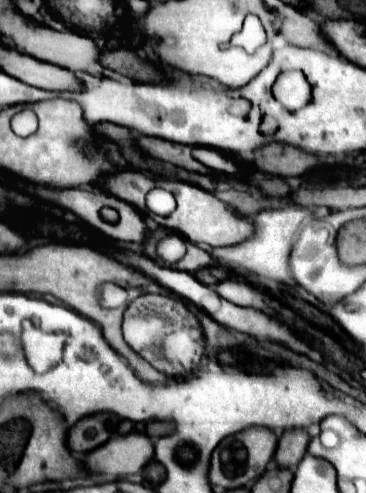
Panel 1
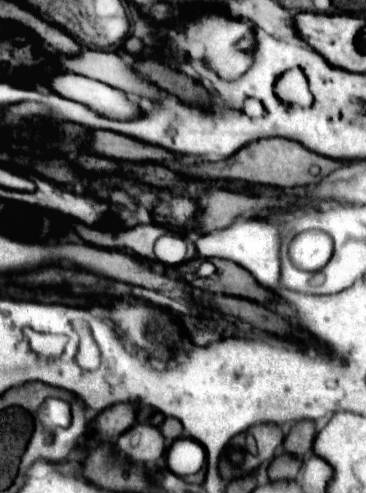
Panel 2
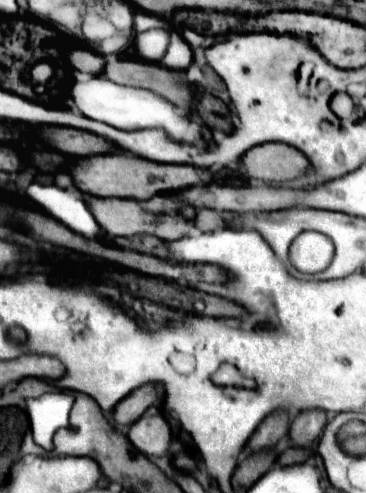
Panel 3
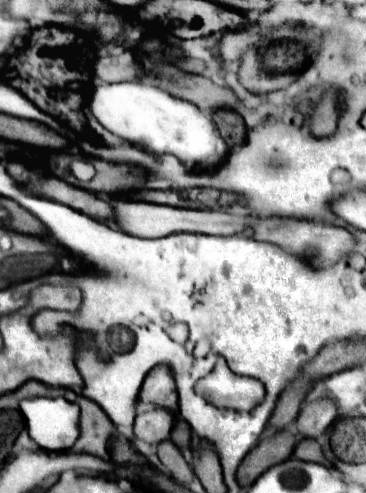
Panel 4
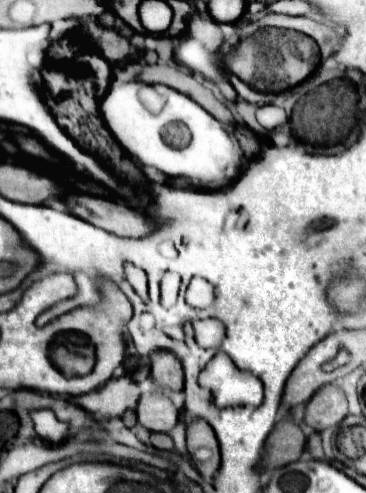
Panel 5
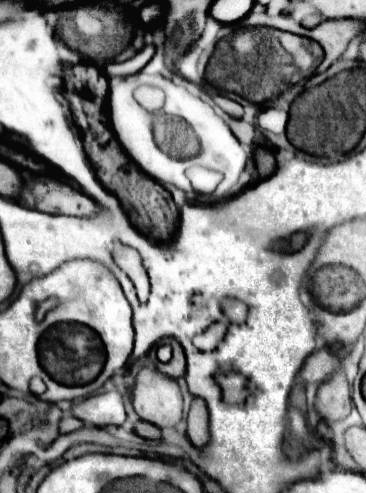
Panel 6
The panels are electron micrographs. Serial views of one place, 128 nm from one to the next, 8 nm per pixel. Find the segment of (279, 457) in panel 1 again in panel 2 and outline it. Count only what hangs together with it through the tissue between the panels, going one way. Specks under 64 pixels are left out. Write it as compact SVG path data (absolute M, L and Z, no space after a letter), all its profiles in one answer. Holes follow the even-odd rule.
M300 420L292 426L290 434L286 436L284 448L294 456L304 458L304 454L312 450L314 438L316 438L316 424L312 420Z

